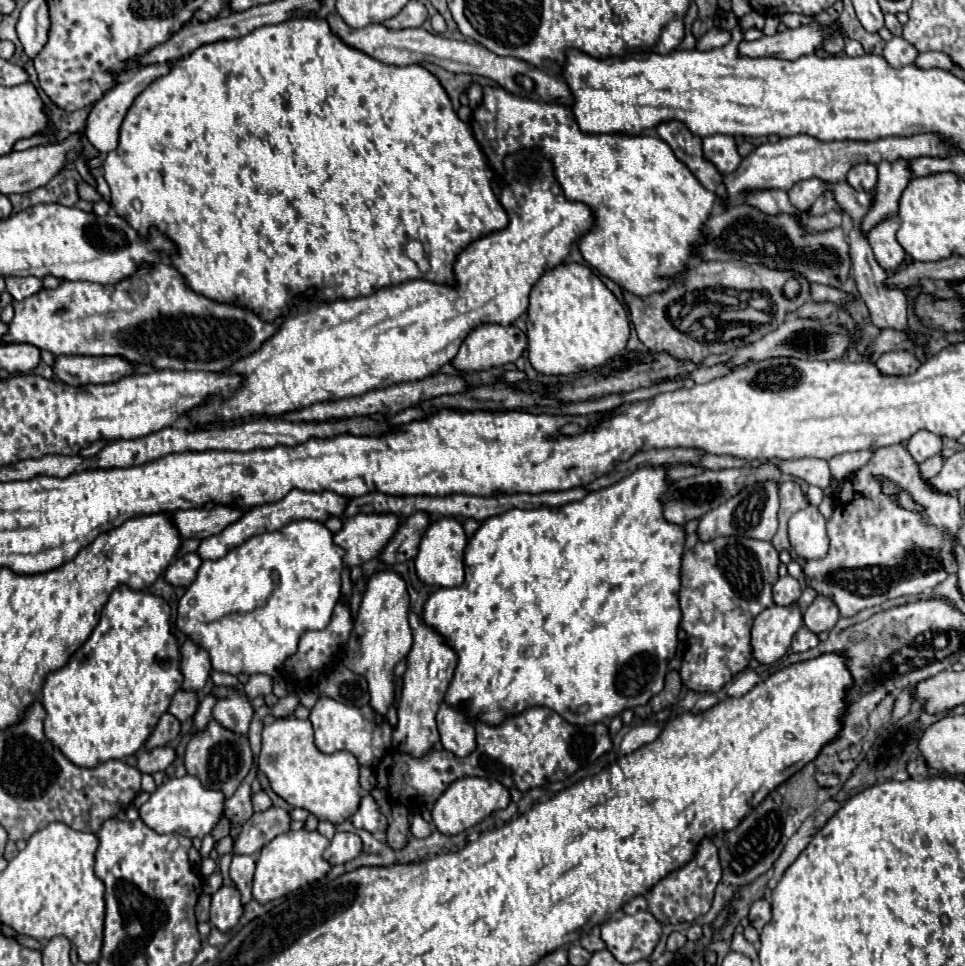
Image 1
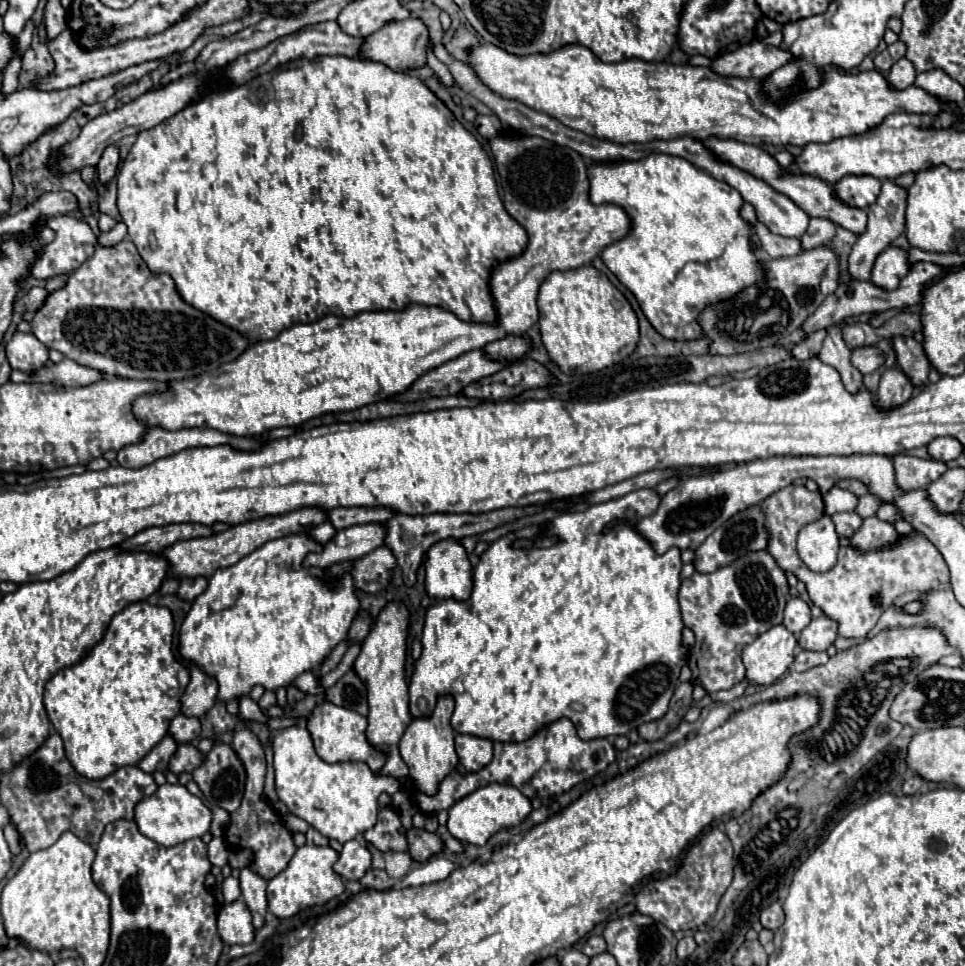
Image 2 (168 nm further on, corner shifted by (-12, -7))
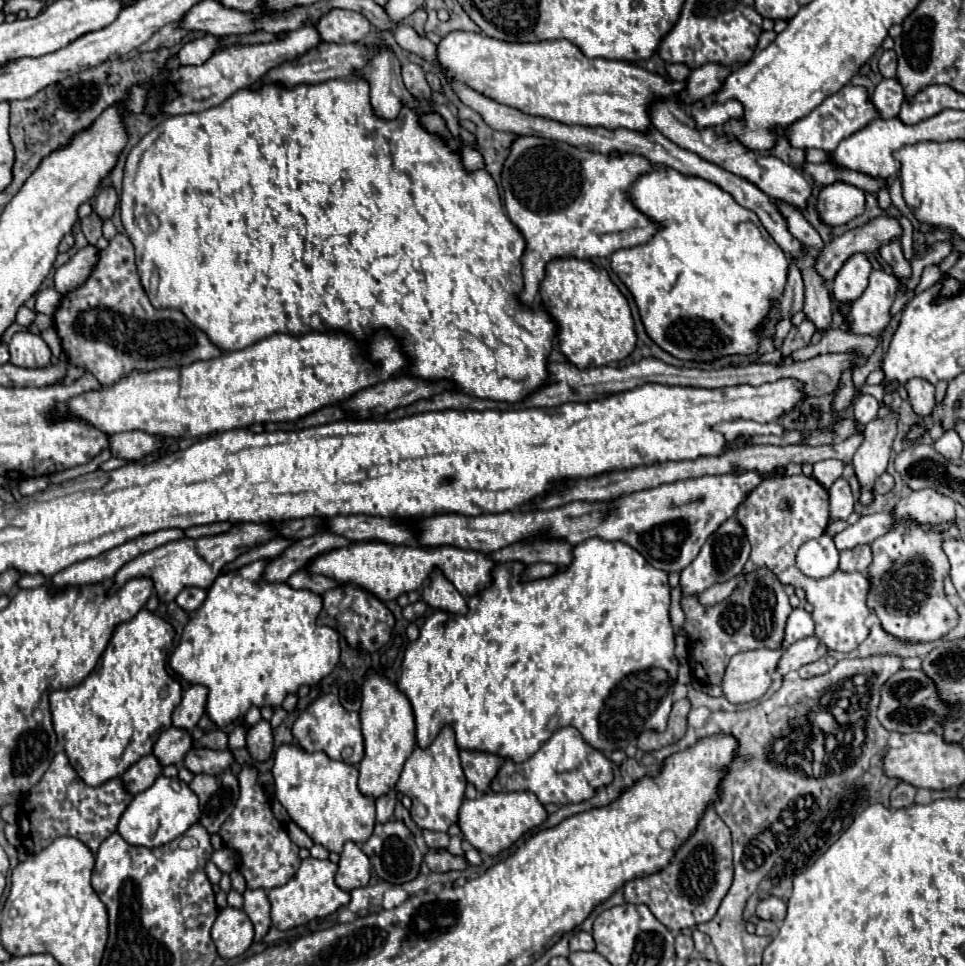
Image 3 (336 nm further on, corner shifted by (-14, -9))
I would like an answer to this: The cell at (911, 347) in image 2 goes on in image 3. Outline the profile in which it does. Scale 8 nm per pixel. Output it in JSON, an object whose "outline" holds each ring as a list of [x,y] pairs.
{"outline":[[[910,379],[906,383],[906,391],[910,397],[910,405],[918,417],[928,417],[934,411],[934,385],[924,379]]]}

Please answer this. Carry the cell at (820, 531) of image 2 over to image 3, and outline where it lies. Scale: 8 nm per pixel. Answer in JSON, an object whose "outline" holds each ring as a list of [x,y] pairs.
{"outline":[[[822,535],[806,541],[796,555],[796,565],[806,577],[822,579],[832,575],[838,569],[838,549],[834,547],[832,537]]]}

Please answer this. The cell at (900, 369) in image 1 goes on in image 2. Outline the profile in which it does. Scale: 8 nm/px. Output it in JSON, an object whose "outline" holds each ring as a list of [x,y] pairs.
{"outline":[[[890,367],[884,371],[884,375],[880,379],[876,399],[882,409],[892,409],[892,407],[906,403],[912,397],[912,391],[914,391],[914,385],[912,385],[912,381],[908,381],[908,377],[902,373],[902,369]]]}

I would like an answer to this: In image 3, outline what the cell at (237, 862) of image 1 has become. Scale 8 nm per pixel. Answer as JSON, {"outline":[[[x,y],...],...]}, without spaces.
{"outline":[[[256,889],[256,891],[244,891],[244,907],[246,915],[250,917],[252,925],[254,925],[254,941],[260,941],[268,929],[270,929],[270,903],[266,897],[264,889]]]}

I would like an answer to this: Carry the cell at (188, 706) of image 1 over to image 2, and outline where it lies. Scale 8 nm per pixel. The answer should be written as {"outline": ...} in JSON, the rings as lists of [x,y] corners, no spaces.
{"outline":[[[180,713],[172,719],[168,731],[178,743],[192,743],[200,735],[200,719]]]}

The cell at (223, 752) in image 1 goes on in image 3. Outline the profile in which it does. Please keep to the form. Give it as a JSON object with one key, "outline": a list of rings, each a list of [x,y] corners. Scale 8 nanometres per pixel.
{"outline":[[[228,769],[222,775],[194,775],[190,789],[200,799],[200,825],[216,833],[238,801],[238,779]]]}

